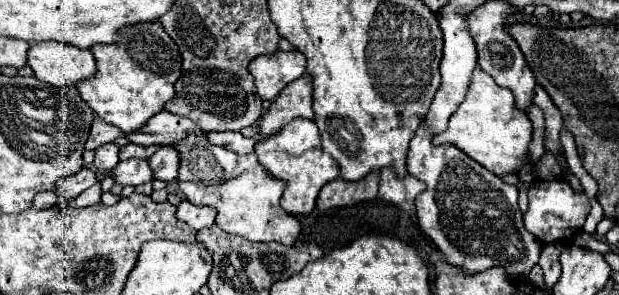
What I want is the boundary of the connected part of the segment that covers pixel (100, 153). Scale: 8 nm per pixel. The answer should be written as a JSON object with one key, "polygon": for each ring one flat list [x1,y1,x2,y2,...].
{"polygon":[[108,143,108,145,96,149,96,157,94,157,92,165,98,171,112,171,118,163,120,163,120,159,118,159,118,147,114,143]]}

